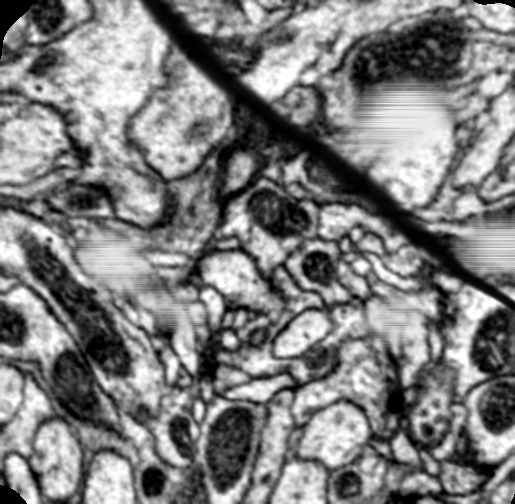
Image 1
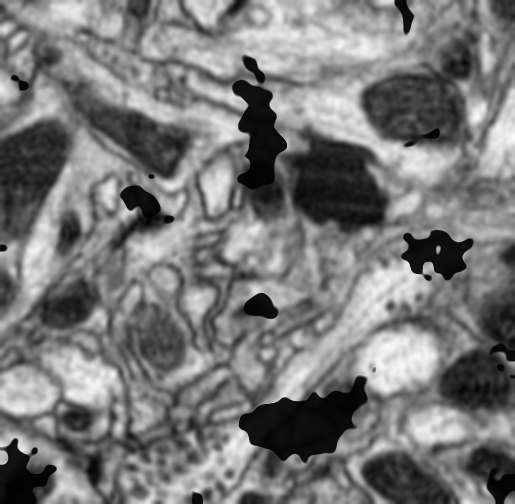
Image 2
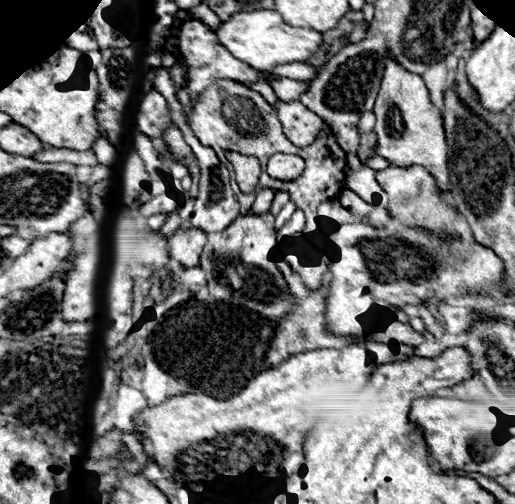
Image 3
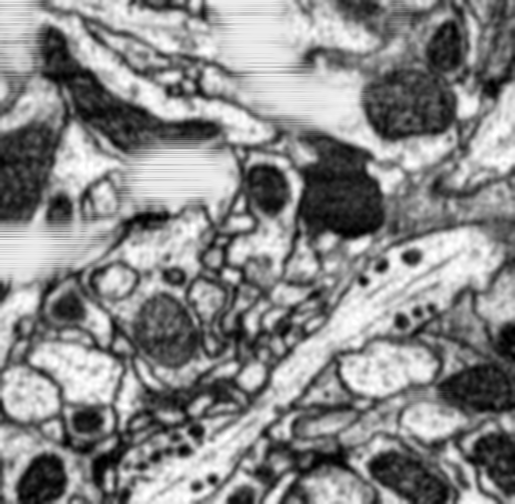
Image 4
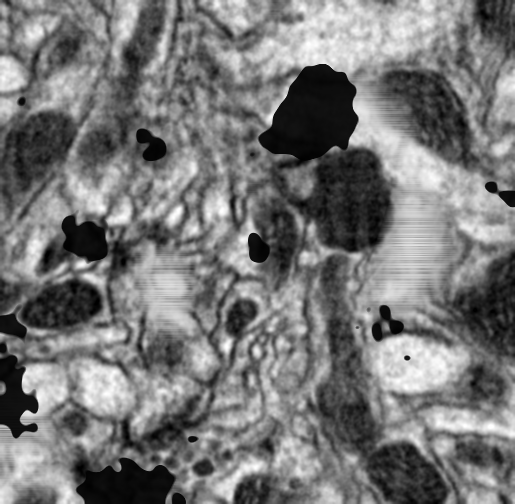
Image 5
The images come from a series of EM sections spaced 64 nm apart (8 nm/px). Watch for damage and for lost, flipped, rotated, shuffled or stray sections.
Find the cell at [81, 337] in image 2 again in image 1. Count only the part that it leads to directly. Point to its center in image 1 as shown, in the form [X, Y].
[368, 375]

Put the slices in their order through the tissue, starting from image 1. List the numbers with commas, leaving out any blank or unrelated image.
1, 5, 3, 2, 4

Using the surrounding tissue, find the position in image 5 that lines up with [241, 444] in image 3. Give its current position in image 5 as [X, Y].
[395, 115]

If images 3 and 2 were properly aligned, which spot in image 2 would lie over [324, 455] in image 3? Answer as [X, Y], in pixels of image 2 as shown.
[341, 62]

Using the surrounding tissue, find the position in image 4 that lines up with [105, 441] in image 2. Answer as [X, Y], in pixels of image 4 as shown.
[108, 441]

